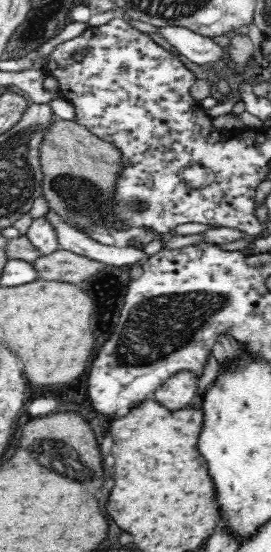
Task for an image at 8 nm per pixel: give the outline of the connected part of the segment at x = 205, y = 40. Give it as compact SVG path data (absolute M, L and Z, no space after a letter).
M159 26L157 33L191 62L201 65L207 64L207 62L221 61L223 58L223 48L219 47L208 36L193 32L189 28Z

